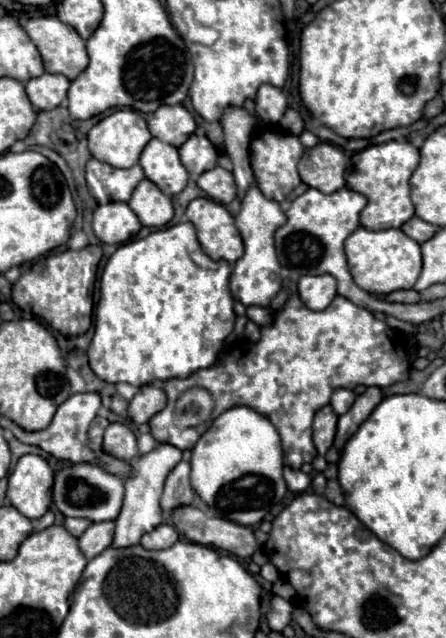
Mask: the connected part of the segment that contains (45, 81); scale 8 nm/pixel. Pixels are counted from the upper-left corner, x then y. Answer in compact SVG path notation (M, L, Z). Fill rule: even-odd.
M44 73L26 83L26 93L28 93L32 105L38 111L44 111L44 109L58 107L66 99L68 87L70 87L70 81L64 75Z

